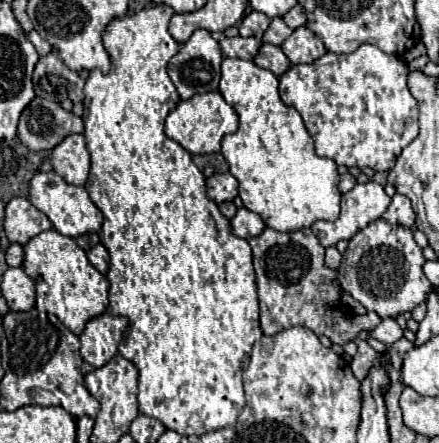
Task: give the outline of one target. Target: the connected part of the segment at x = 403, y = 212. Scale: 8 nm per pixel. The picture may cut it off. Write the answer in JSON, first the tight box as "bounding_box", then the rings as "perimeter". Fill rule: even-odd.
{"bounding_box":[382,194,416,228],"perimeter":[[[394,194],[392,196],[392,202],[390,202],[388,210],[382,214],[382,218],[386,222],[392,222],[394,220],[396,224],[400,224],[404,228],[412,228],[414,226],[414,220],[416,220],[416,214],[414,214],[414,210],[410,206],[410,200],[406,196]]]}

